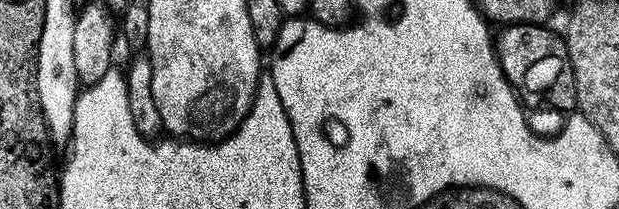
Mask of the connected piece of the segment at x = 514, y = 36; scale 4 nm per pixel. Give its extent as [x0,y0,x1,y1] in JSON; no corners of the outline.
[496,22,578,112]

